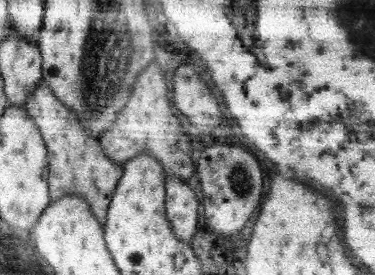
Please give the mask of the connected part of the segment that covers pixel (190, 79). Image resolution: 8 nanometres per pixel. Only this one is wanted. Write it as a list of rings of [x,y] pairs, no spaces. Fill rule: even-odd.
[[[180,65],[174,77],[174,91],[171,99],[176,107],[195,127],[212,131],[222,121],[222,113],[216,97],[202,81],[194,65]]]

